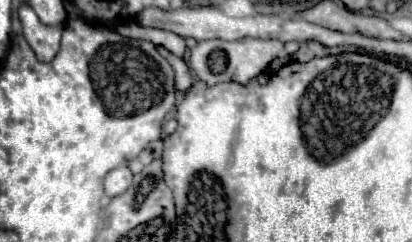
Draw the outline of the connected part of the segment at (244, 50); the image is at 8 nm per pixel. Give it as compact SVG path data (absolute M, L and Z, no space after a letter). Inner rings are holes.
M244 38L236 42L226 42L226 40L202 40L192 48L190 56L190 68L208 86L220 84L220 82L238 82L238 84L248 84L254 80L258 74L262 74L270 62L284 50L284 44L278 40L256 40L256 38Z

